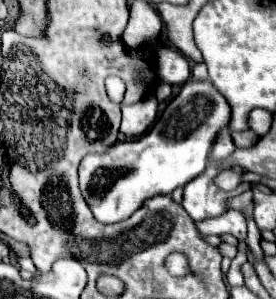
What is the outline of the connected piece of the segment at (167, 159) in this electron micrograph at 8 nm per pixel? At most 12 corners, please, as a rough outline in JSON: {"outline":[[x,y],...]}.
{"outline":[[188,79],[154,127],[80,163],[100,223],[204,173],[228,101]]}

